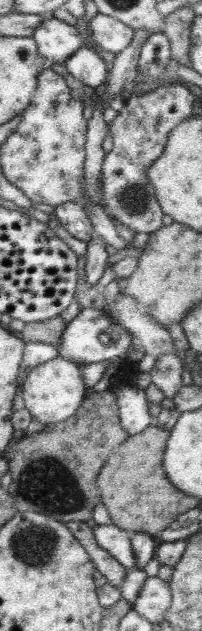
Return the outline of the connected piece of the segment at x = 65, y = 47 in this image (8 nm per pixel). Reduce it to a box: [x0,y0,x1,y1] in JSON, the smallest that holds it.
[32,16,83,65]

